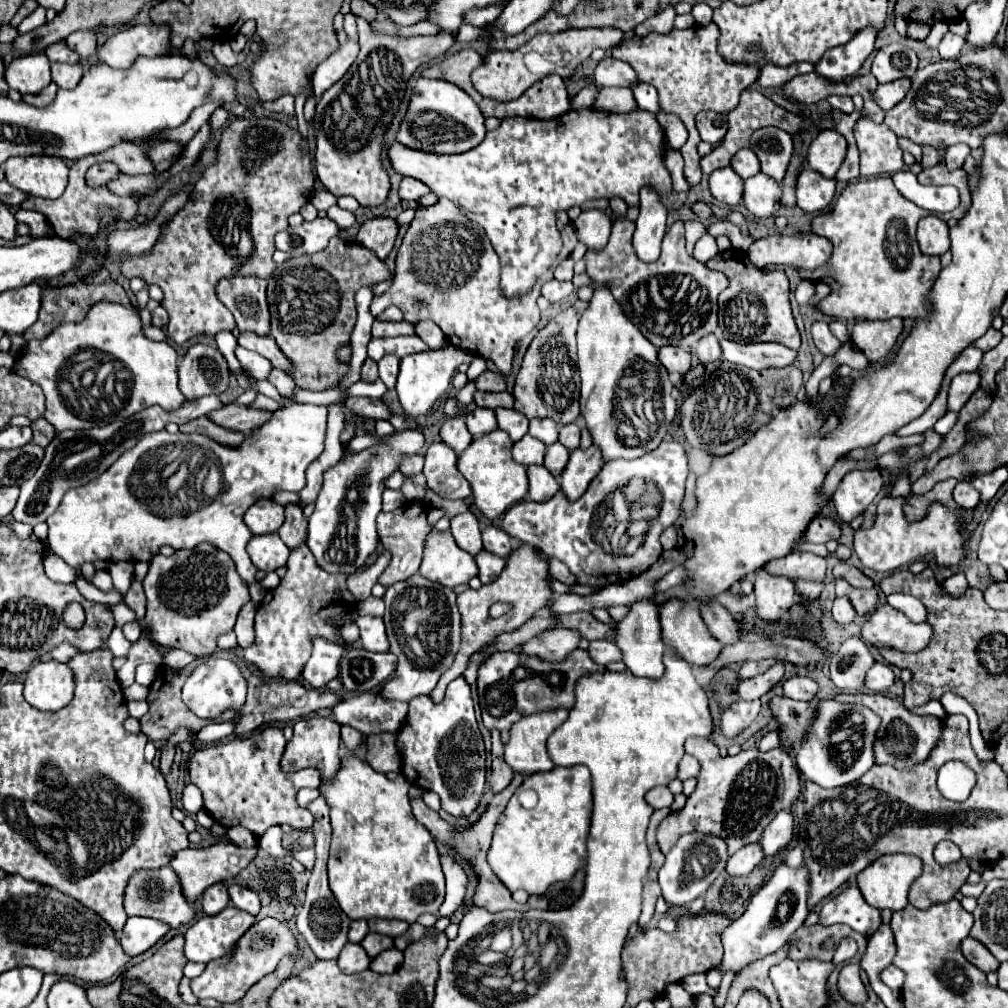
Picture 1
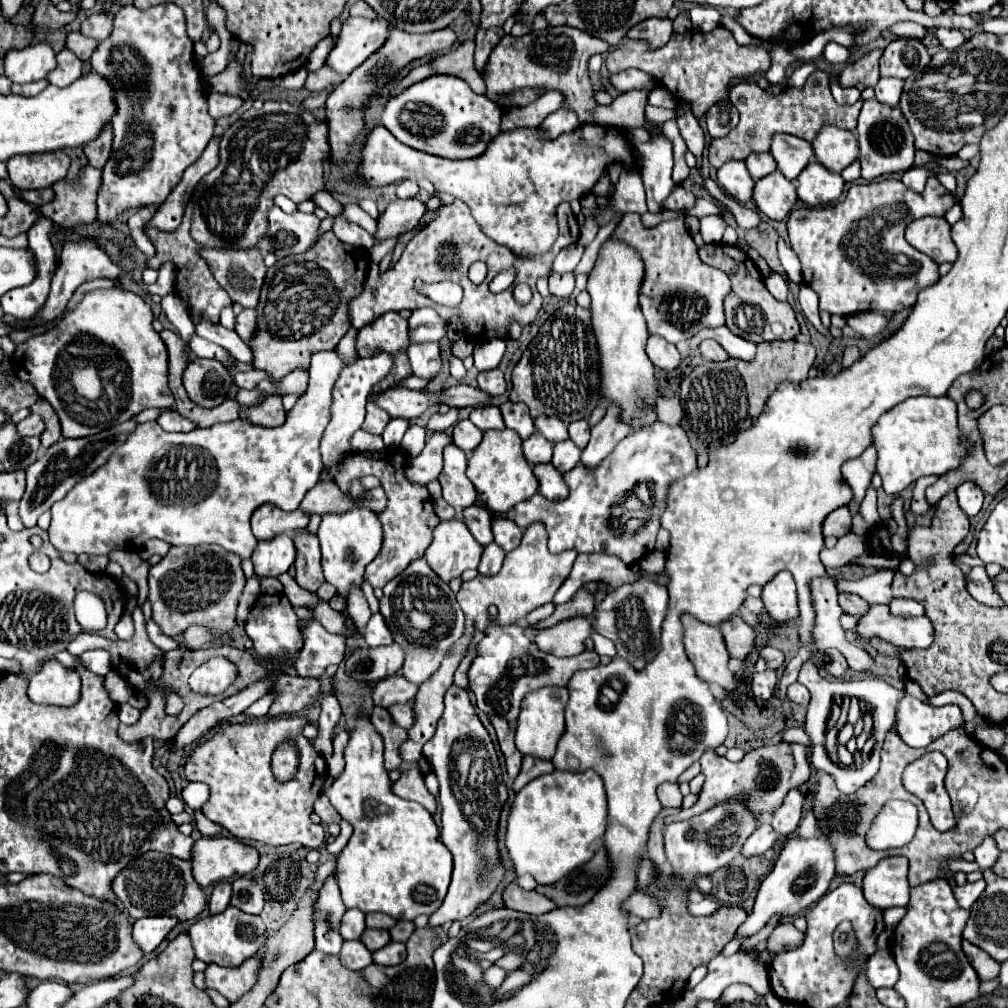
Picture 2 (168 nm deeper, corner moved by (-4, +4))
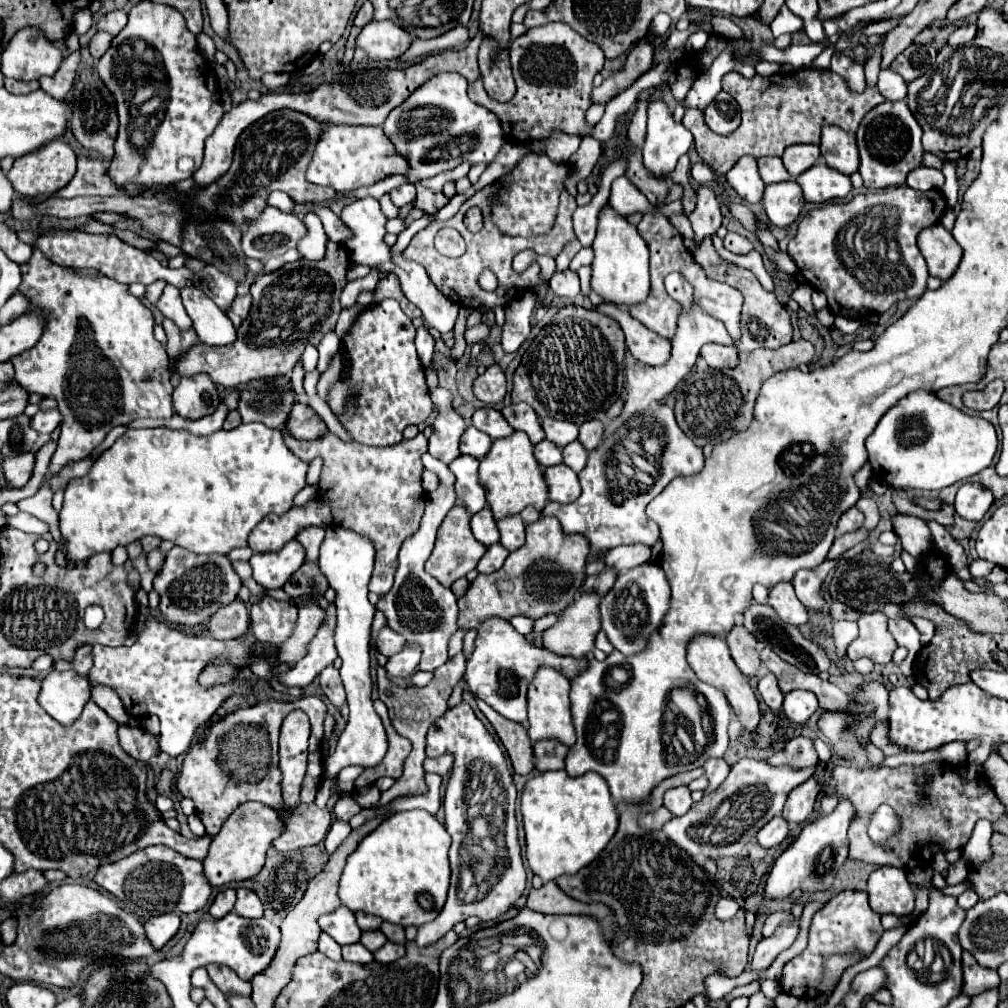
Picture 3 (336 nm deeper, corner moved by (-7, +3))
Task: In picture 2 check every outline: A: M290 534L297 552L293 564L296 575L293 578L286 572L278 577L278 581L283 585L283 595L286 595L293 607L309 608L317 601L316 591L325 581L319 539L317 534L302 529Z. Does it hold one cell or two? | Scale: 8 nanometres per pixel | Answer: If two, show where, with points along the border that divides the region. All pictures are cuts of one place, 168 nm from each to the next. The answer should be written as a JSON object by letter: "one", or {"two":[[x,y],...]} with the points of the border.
{"A":{"two":[[295,578],[295,582],[301,588],[315,595]]}}

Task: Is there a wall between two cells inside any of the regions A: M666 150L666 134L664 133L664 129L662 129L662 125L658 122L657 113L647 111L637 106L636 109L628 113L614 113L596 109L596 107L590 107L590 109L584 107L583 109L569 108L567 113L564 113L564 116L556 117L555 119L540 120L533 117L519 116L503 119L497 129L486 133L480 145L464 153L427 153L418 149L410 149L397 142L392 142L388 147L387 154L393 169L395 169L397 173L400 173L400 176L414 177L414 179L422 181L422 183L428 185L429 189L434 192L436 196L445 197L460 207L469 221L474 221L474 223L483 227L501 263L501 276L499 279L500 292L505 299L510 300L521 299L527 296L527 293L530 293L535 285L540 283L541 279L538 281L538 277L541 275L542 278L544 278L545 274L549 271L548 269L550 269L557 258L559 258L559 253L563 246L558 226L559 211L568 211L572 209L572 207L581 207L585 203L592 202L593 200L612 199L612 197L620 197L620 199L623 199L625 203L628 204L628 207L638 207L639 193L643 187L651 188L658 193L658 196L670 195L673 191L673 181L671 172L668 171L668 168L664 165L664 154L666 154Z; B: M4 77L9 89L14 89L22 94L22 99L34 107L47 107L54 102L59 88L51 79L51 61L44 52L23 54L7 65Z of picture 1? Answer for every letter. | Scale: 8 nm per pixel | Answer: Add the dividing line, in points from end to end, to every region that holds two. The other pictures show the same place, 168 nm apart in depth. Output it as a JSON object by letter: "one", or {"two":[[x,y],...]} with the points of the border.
{"A":"one","B":{"two":[[51,82],[40,92],[23,95]]}}

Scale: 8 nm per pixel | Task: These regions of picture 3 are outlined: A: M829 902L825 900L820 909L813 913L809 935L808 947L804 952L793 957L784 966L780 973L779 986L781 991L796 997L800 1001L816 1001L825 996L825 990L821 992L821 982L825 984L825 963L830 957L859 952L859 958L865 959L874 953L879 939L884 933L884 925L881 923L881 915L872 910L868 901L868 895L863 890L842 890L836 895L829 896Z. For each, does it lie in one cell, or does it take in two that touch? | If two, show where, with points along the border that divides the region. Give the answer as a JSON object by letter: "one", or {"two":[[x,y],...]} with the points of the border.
{"A":"one"}

